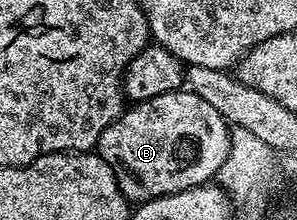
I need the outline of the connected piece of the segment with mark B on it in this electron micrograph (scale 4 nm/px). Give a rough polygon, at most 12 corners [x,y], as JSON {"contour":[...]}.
{"contour":[[180,90],[132,103],[97,155],[142,202],[212,181],[223,116]]}

